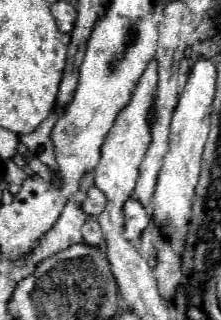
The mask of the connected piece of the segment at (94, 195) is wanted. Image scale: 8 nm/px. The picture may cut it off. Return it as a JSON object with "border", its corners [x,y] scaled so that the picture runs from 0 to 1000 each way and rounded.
{"border":[[[412,584],[412,591],[394,597],[394,616],[385,616],[385,628],[367,634],[367,647],[376,647],[376,659],[385,659],[403,678],[439,678],[439,672],[466,659],[475,634],[484,634],[475,609],[466,609],[439,584]]]}

